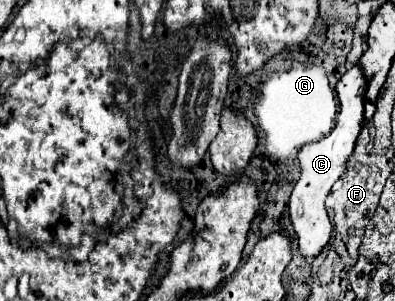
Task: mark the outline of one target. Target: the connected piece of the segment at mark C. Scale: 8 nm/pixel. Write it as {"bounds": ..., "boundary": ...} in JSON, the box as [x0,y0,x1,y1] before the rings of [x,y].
{"bounds":[290,65,366,263],"boundary":[[[354,65],[350,71],[344,73],[344,77],[338,81],[336,85],[336,93],[340,99],[340,109],[336,115],[336,125],[330,131],[330,135],[326,135],[326,139],[320,139],[316,143],[308,143],[306,147],[302,147],[302,151],[298,153],[298,161],[300,161],[300,177],[292,189],[290,195],[290,221],[292,227],[298,235],[298,245],[300,245],[300,253],[304,255],[304,259],[310,263],[324,245],[328,245],[330,237],[332,237],[332,223],[328,219],[326,213],[326,205],[324,199],[330,193],[332,185],[342,177],[342,173],[346,171],[346,161],[352,155],[356,137],[364,125],[362,119],[362,111],[364,111],[364,93],[366,93],[366,77],[360,69],[360,65]]]}

